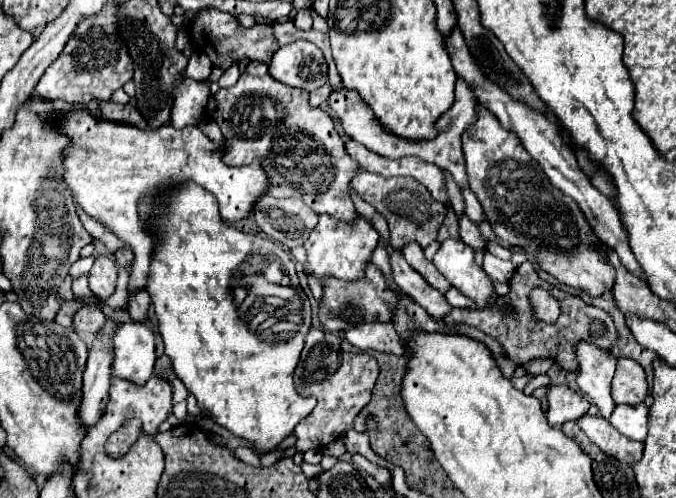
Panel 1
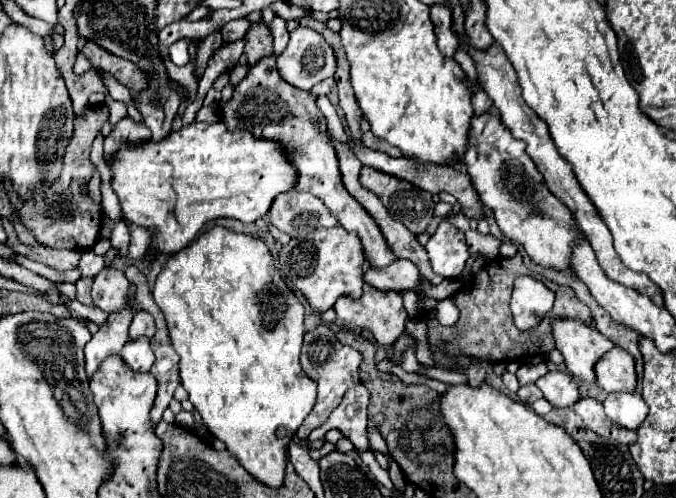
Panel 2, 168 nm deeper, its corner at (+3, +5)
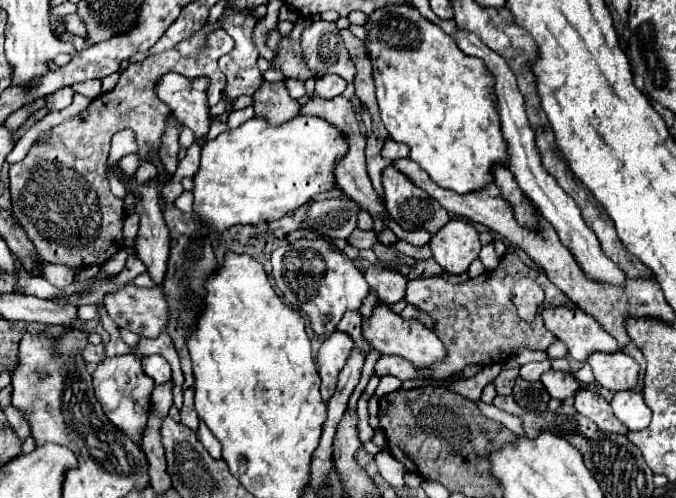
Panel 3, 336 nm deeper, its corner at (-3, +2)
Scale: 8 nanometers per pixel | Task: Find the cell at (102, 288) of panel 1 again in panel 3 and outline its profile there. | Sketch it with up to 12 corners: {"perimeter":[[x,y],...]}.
{"perimeter":[[161,287],[107,293],[107,313],[143,337],[167,323]]}

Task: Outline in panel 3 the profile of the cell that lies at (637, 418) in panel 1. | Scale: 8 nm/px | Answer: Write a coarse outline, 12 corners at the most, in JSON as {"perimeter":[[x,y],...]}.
{"perimeter":[[619,391],[613,413],[631,431],[651,423],[643,393]]}

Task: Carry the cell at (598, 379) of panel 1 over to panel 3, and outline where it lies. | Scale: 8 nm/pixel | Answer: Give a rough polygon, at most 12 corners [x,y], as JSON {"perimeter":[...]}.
{"perimeter":[[553,307],[545,327],[585,363],[617,341],[581,309]]}

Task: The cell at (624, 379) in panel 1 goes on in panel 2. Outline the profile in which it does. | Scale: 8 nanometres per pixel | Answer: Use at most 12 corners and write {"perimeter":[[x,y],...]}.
{"perimeter":[[613,346],[597,360],[597,386],[635,392],[633,356]]}

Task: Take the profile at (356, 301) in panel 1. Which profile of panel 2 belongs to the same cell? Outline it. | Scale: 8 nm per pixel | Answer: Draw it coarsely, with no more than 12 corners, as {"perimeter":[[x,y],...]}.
{"perimeter":[[363,286],[359,300],[339,298],[335,324],[369,330],[391,346],[409,314],[399,292]]}

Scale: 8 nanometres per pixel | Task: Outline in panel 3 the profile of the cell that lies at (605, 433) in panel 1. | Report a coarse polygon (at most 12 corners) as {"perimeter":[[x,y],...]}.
{"perimeter":[[581,389],[575,409],[601,431],[629,435],[603,395]]}

